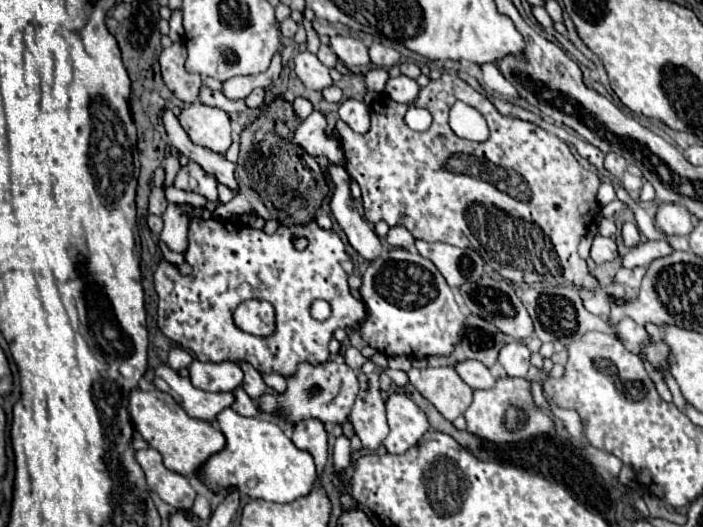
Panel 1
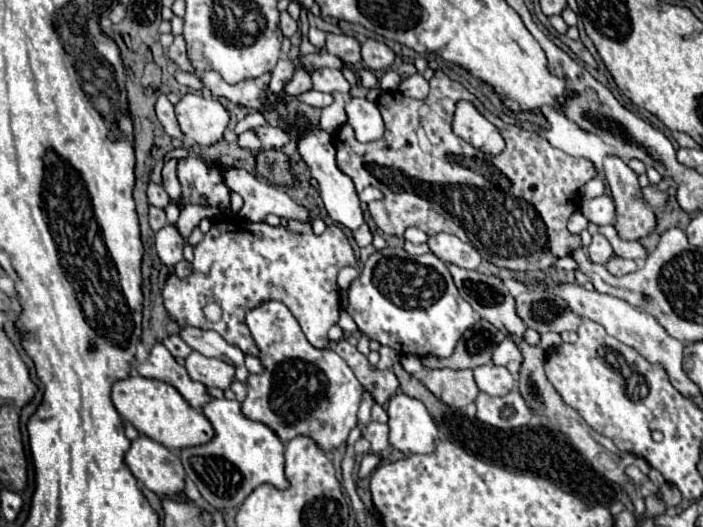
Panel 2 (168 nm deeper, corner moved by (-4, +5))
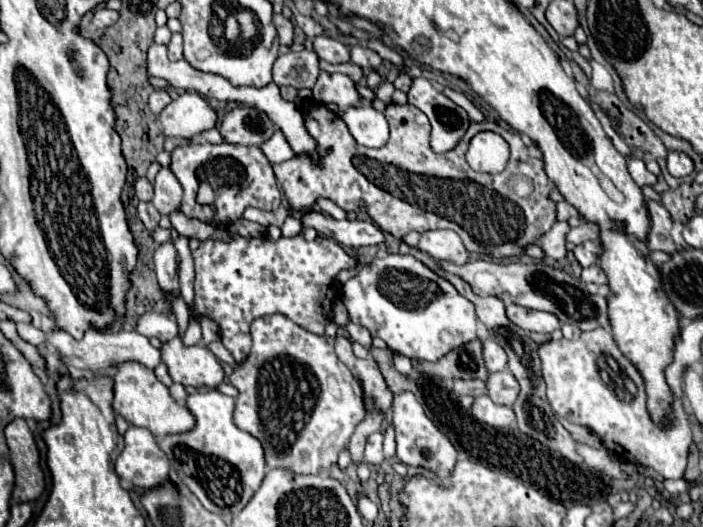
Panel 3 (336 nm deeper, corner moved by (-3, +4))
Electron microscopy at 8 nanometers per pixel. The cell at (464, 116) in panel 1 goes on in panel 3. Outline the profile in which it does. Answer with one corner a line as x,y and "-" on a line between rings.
490,130
478,132
470,140
466,160
478,172
498,174
504,170
508,162
508,142
504,142
500,134

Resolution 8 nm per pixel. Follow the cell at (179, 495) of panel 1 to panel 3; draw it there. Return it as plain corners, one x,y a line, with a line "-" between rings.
138,426
128,428
124,450
116,460
116,474
140,490
158,488
168,478
168,458
164,458
150,430

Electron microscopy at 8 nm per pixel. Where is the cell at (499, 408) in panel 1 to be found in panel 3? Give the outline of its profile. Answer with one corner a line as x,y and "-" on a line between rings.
478,396
472,404
472,414
494,428
510,428
516,422
516,414
510,406
494,404
488,396

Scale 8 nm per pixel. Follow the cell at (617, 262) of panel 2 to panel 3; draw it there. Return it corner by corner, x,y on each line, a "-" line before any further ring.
598,264
584,268
582,270
582,280
584,282
594,282
594,284
608,284
608,278
604,278
604,270
600,270

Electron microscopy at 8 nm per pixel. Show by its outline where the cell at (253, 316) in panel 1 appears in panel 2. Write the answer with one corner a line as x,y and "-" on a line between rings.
265,301
247,313
247,327
259,347
263,373
247,377
247,397
241,413
257,423
267,425
283,443
305,435
315,441
321,451
333,451
343,445
357,427
357,411
363,387
333,349
313,347
293,313
279,301

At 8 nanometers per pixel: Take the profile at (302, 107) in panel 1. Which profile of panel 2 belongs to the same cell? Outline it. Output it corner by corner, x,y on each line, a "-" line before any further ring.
255,112
253,114
249,114
245,119
238,122
238,124
234,128
235,134
238,136
246,130
252,129
254,127
267,125
267,121
264,116
260,112

